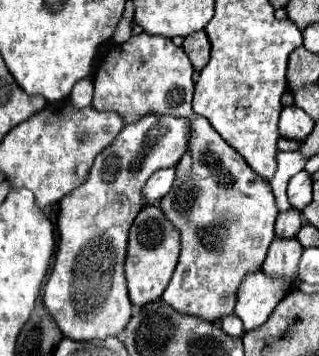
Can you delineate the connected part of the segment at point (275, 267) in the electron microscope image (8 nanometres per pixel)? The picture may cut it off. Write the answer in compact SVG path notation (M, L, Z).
M275 238L269 246L263 272L269 276L297 276L303 246L297 238Z

